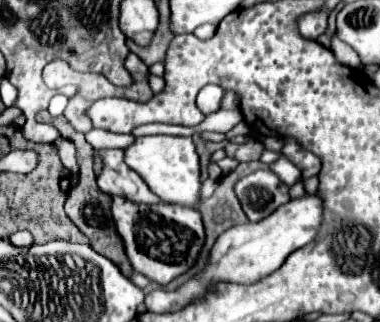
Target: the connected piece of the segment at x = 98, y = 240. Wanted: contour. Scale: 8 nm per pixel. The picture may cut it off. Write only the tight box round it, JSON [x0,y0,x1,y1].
[37,110,133,278]

